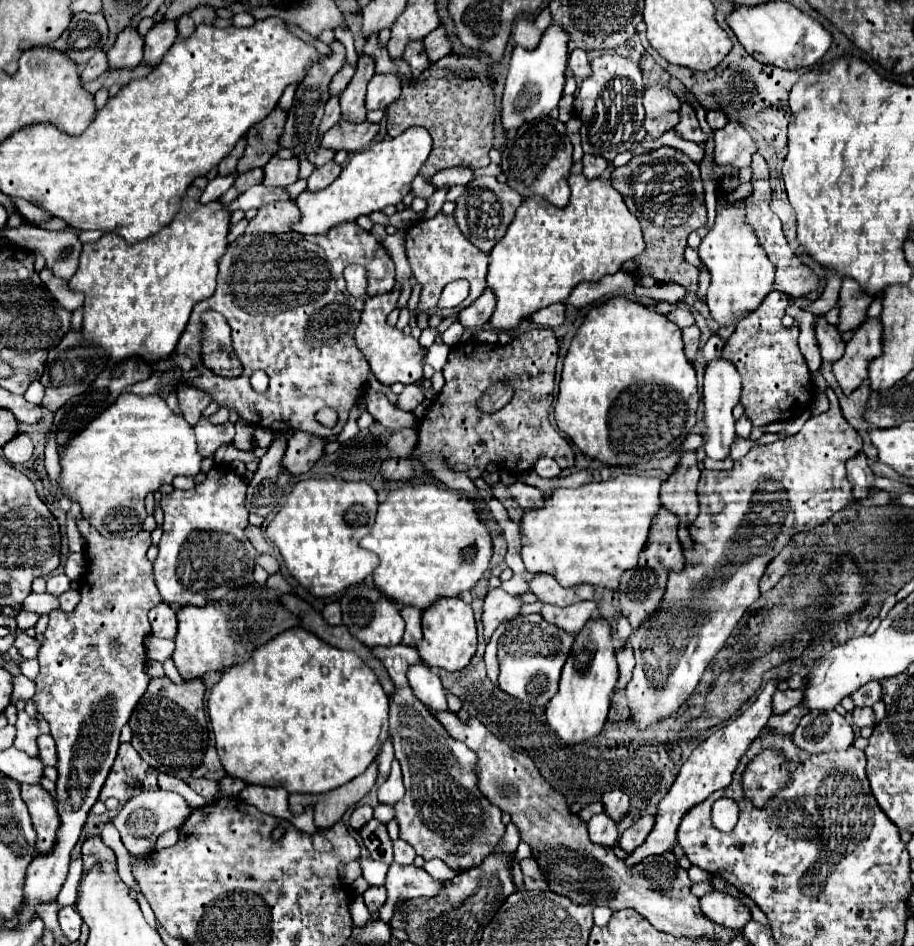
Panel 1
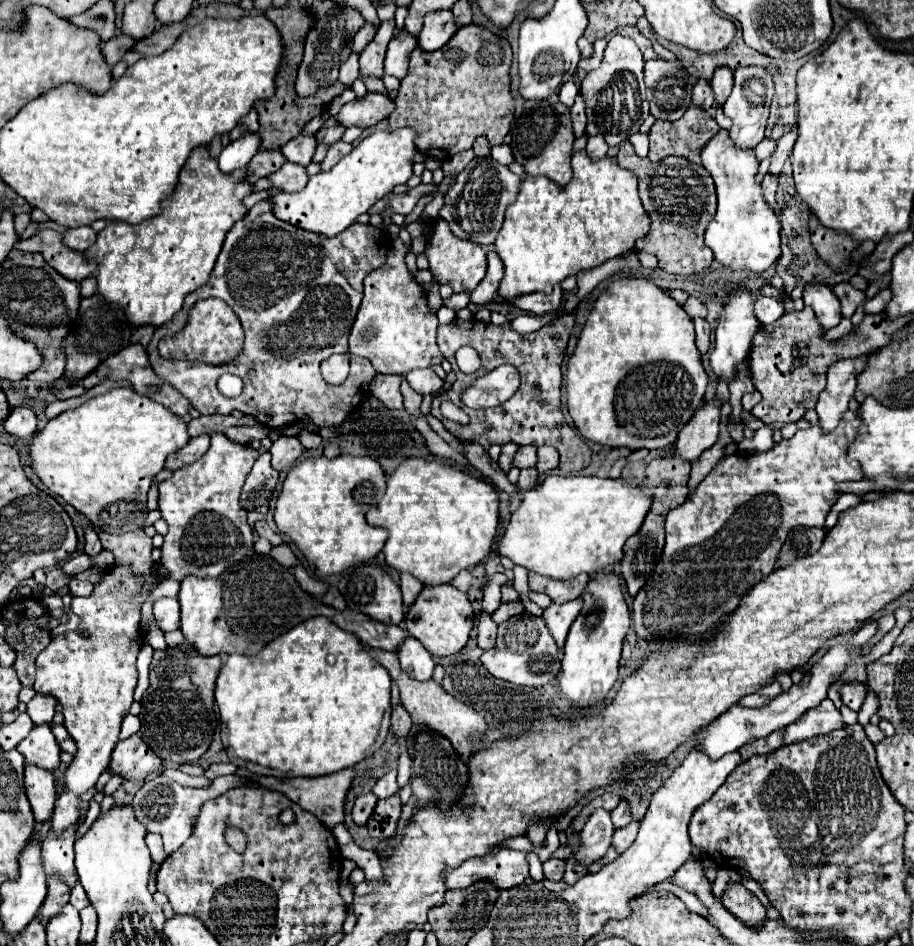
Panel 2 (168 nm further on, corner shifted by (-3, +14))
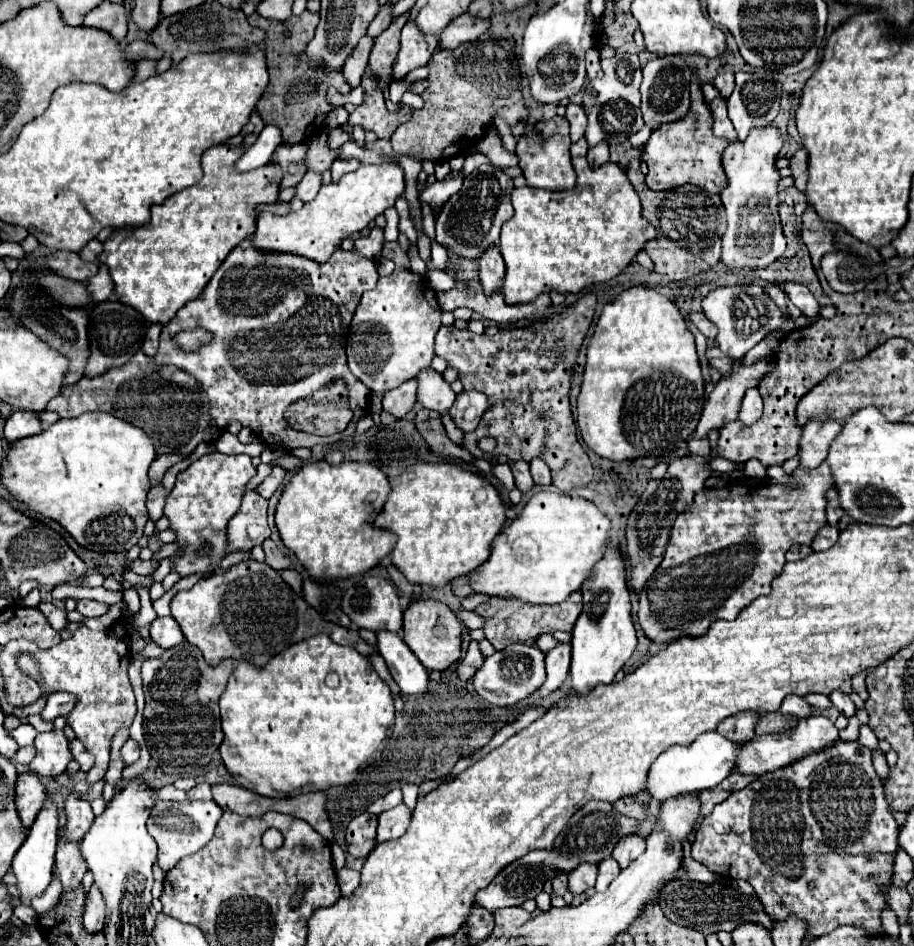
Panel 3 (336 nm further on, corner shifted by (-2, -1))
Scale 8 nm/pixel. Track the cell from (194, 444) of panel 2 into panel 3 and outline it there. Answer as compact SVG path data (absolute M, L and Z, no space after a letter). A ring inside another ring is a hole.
M162 485L154 487L150 493L148 493L148 501L146 501L146 507L148 507L148 513L150 513L150 521L158 521L162 517L162 509L164 509L164 501L166 501L166 491Z

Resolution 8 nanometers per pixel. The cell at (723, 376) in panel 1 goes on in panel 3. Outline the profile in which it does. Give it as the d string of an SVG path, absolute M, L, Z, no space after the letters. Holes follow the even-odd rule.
M728 285L710 291L702 299L704 315L718 327L718 347L730 357L746 355L756 343L760 343L770 331L780 329L782 333L790 333L796 329L790 315L784 315L780 307L768 297L768 293L760 285Z

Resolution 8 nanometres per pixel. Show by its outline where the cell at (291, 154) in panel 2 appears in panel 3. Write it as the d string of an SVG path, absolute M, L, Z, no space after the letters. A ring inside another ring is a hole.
M320 133L310 141L310 149L306 155L306 167L322 173L322 171L330 169L330 165L338 157L340 157L340 149L330 149L326 143L326 133Z

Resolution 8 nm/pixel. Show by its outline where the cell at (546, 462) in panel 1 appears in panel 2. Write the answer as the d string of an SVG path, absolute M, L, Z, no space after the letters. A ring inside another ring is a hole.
M541 446L537 448L537 470L543 474L543 472L551 472L559 466L559 452L551 446Z

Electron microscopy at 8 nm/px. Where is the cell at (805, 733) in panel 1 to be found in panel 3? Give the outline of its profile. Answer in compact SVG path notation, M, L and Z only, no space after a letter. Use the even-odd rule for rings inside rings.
M822 715L800 719L796 731L792 731L792 735L760 735L760 737L754 737L746 747L742 747L736 753L734 771L742 773L742 775L764 775L768 771L782 769L782 767L794 763L796 759L802 759L808 753L824 749L824 747L832 745L834 741L838 741L838 729L834 727L834 723L830 719L826 719Z

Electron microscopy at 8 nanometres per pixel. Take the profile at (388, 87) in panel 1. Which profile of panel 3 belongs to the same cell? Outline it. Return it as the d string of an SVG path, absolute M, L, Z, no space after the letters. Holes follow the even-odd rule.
M408 21L402 29L402 47L394 61L392 73L396 79L402 79L412 69L424 67L432 53L438 49L440 37L438 35L424 35L414 21Z

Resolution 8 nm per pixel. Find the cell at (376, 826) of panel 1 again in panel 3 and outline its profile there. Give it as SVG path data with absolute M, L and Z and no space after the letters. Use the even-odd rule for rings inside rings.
M404 803L380 813L378 815L378 837L376 837L378 843L402 837L410 825L410 817L412 817L412 811Z

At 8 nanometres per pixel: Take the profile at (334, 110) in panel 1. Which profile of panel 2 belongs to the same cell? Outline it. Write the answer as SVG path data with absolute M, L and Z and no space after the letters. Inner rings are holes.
M351 54L349 60L339 68L339 82L343 86L351 86L359 78L359 64L357 64L357 60L359 60L359 56Z

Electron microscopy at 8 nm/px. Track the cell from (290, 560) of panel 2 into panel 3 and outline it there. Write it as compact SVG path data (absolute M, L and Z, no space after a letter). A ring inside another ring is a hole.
M288 569L288 571L280 571L280 575L282 575L282 579L300 595L302 593L302 577L300 577L300 573L296 573L294 569Z

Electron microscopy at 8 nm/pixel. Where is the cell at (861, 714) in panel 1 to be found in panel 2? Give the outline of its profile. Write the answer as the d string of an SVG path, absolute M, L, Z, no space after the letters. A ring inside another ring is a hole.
M849 682L841 690L841 698L843 698L843 704L847 704L851 710L857 712L861 710L863 700L865 700L865 686L859 682Z

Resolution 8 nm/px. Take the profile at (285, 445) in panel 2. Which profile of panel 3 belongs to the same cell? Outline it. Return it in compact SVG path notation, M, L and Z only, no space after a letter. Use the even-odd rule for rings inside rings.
M272 467L272 473L256 487L256 491L258 491L264 499L270 499L270 497L274 495L274 491L278 489L278 485L282 483L284 475L286 475L286 471L284 471L282 467Z

